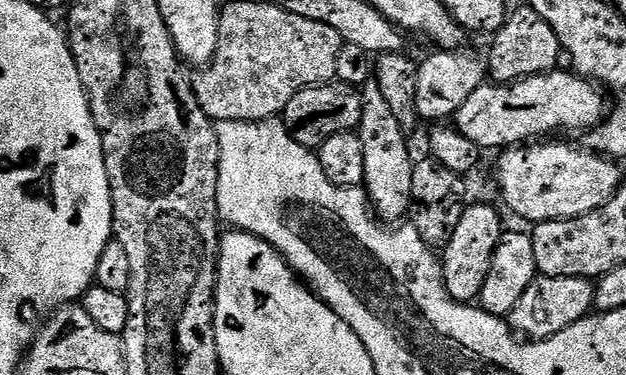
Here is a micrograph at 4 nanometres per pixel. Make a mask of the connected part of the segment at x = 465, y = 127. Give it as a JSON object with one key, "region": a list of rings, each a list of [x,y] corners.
{"region":[[[573,71],[546,72],[543,76],[531,76],[525,80],[516,80],[513,84],[485,82],[478,90],[474,90],[474,94],[470,94],[466,102],[462,102],[462,106],[456,111],[454,125],[458,132],[476,143],[481,150],[507,150],[525,142],[535,141],[537,138],[551,137],[548,136],[551,132],[560,132],[563,128],[568,132],[581,134],[596,128],[606,119],[603,95],[605,96],[605,93],[593,81],[577,76]]]}

